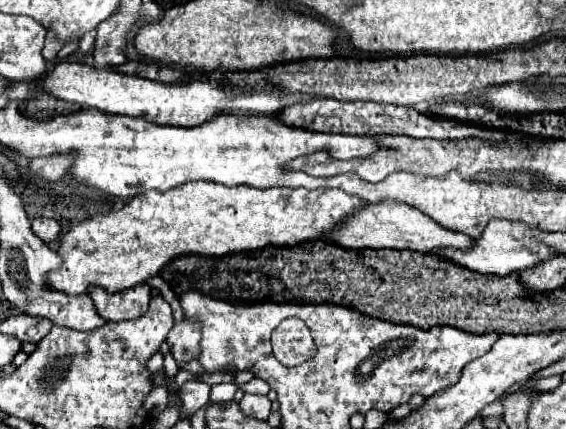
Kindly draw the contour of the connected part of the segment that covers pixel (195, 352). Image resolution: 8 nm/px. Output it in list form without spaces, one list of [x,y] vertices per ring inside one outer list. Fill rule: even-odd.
[[[182,319],[182,323],[174,323],[174,333],[166,337],[166,343],[170,345],[174,359],[178,363],[178,369],[184,369],[184,363],[190,359],[198,359],[200,355],[200,329],[196,321]]]

